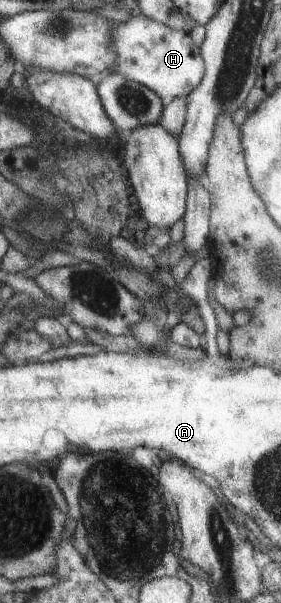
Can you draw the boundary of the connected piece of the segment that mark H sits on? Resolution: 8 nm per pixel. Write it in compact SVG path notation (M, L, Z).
M129 17L127 22L116 23L112 30L112 42L118 57L109 73L117 72L128 80L144 85L164 102L178 97L185 98L203 77L204 61L200 49L181 30L168 28L147 17Z

